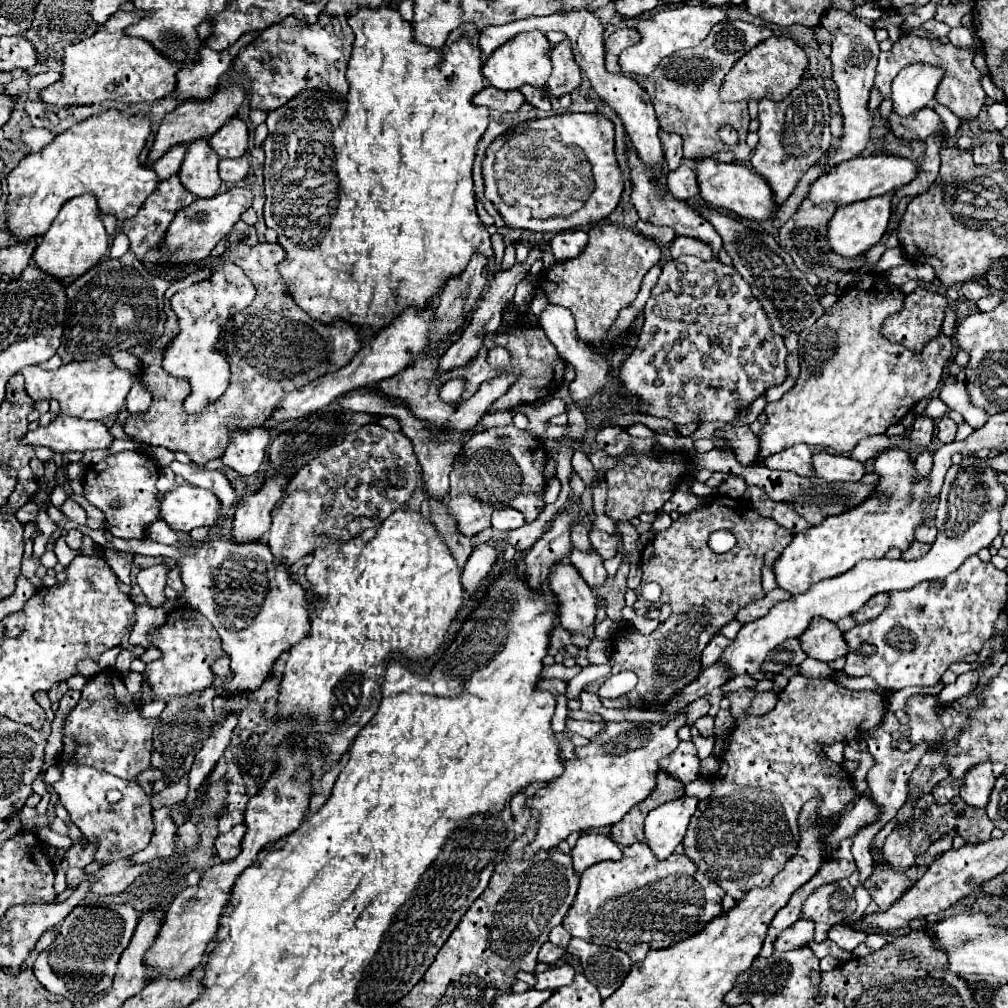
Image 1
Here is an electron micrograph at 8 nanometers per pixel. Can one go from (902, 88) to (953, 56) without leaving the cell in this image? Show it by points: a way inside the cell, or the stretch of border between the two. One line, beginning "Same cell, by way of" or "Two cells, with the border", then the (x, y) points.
Two cells, with the border (890, 97), (893, 79), (899, 74), (899, 71), (907, 65), (922, 63), (934, 65), (942, 70), (942, 79), (936, 90), (935, 102)

